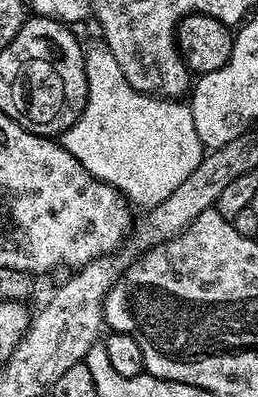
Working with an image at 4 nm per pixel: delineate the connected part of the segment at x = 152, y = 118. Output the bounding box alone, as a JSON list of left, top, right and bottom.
[61,42,162,210]

